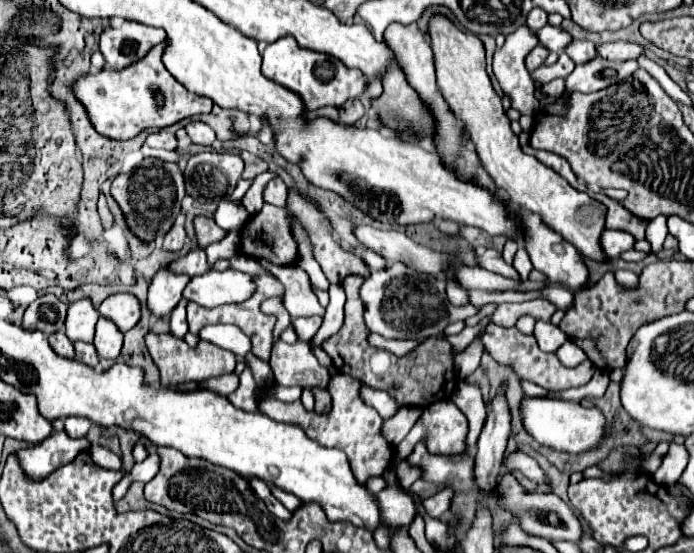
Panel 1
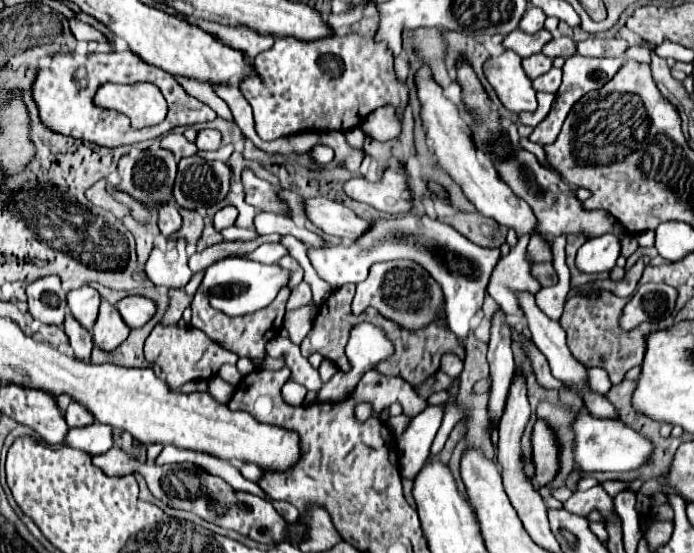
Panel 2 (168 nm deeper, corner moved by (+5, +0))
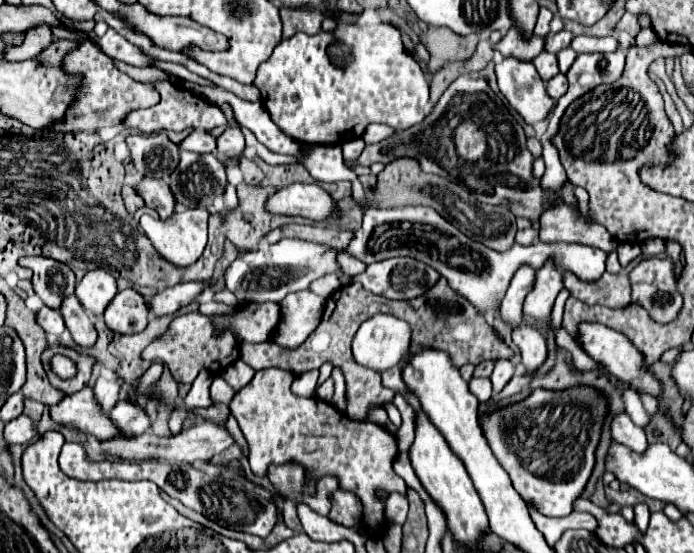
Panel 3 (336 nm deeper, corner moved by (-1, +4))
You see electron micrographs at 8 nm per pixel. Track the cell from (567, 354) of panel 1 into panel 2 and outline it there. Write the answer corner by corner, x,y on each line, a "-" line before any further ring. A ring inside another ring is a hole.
586,368
586,374
588,374
588,386
590,386
590,390
598,390
598,394
606,394
608,390
610,390
610,386
612,386
612,382
610,382
610,378
608,378
608,374
606,374
606,370
602,370
602,368

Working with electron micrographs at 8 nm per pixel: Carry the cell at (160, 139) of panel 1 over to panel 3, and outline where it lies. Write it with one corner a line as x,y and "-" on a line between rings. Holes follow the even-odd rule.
194,130
184,142
182,142
184,150
190,150
190,152
214,152
216,150
216,138
206,132
206,130

